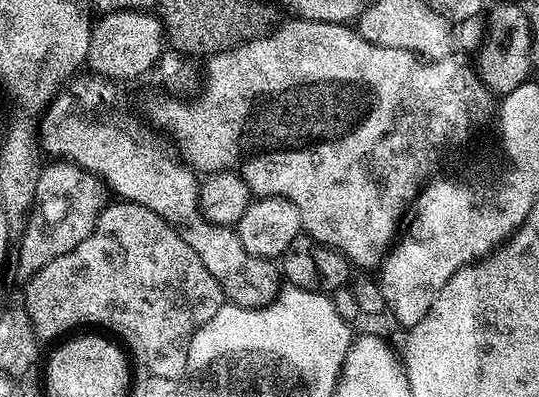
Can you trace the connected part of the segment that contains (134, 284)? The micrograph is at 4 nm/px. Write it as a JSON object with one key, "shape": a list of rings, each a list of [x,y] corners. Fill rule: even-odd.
{"shape":[[[123,200],[109,201],[100,213],[94,232],[86,236],[78,248],[50,260],[50,264],[43,266],[33,278],[27,279],[23,286],[22,308],[30,316],[37,338],[59,339],[72,332],[67,330],[75,326],[113,330],[108,332],[124,337],[123,345],[130,351],[135,365],[137,362],[145,366],[152,378],[183,378],[188,370],[188,349],[194,332],[226,304],[218,280],[210,276],[206,264],[202,264],[194,248],[178,236],[173,226],[166,224],[158,212],[150,212],[150,208],[142,208],[142,204],[137,202]]]}

